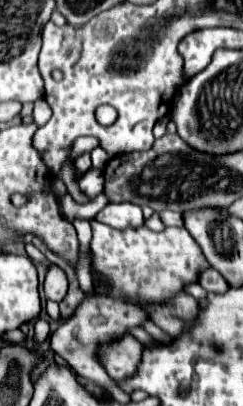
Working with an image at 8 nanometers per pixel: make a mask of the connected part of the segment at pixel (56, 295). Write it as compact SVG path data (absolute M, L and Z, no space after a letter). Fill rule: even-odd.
M50 265L48 273L46 273L46 281L44 281L44 295L46 295L46 299L60 303L64 299L66 291L68 291L68 281L66 281L64 271L58 269L56 265Z

